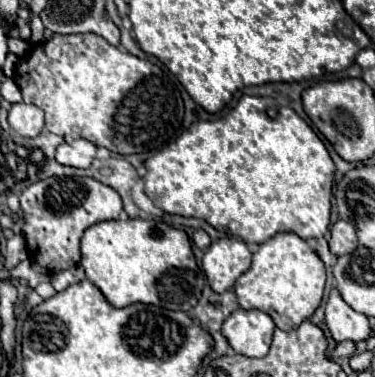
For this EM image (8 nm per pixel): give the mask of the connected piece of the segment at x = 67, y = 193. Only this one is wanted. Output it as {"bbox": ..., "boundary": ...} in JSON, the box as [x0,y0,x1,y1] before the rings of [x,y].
{"bbox":[20,176,122,274],"boundary":[[[52,176],[28,186],[20,194],[20,206],[26,220],[22,234],[26,236],[28,252],[50,274],[78,266],[80,238],[88,226],[102,220],[116,220],[122,214],[122,198],[116,190],[94,178],[78,176]]]}

